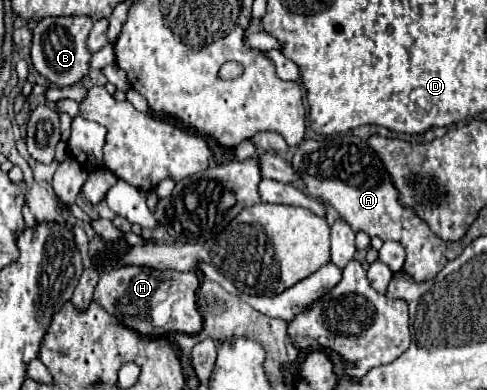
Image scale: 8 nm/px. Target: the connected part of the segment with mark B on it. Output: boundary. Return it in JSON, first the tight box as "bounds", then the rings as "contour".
{"bounds":[32,16,92,86],"contour":[[[62,16],[62,18],[44,18],[34,28],[32,38],[32,64],[40,76],[50,80],[56,86],[74,86],[90,70],[92,52],[88,50],[88,34],[92,30],[92,20],[88,16]]]}

